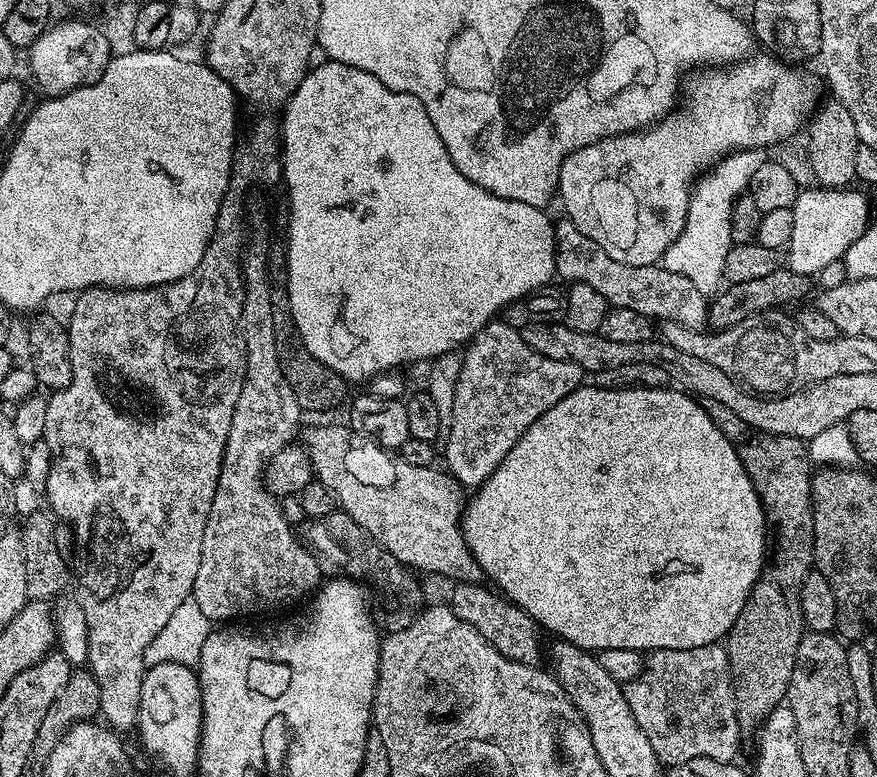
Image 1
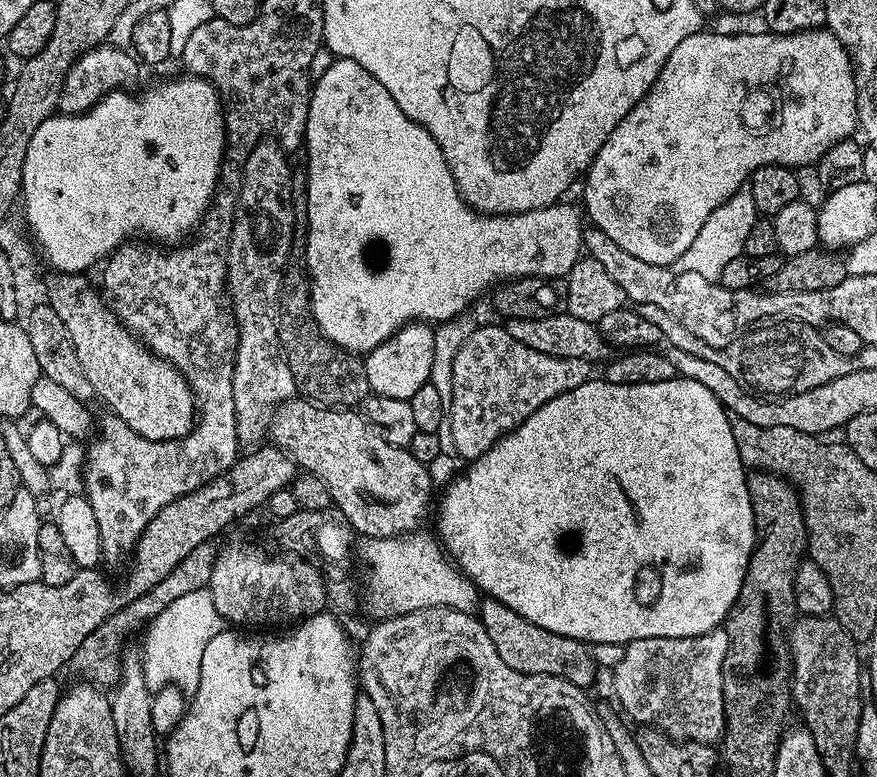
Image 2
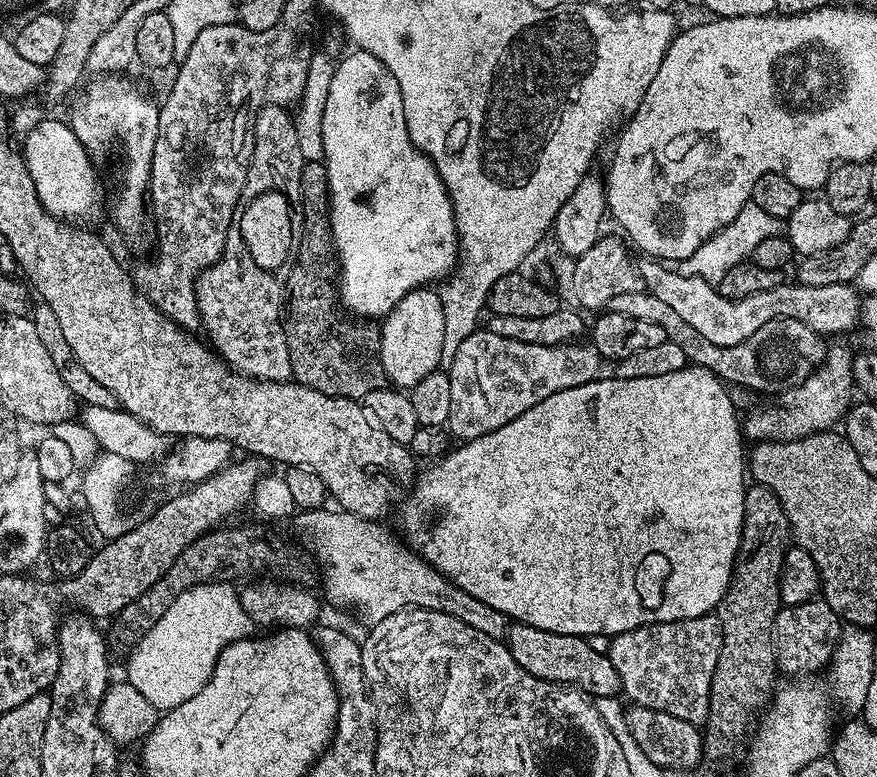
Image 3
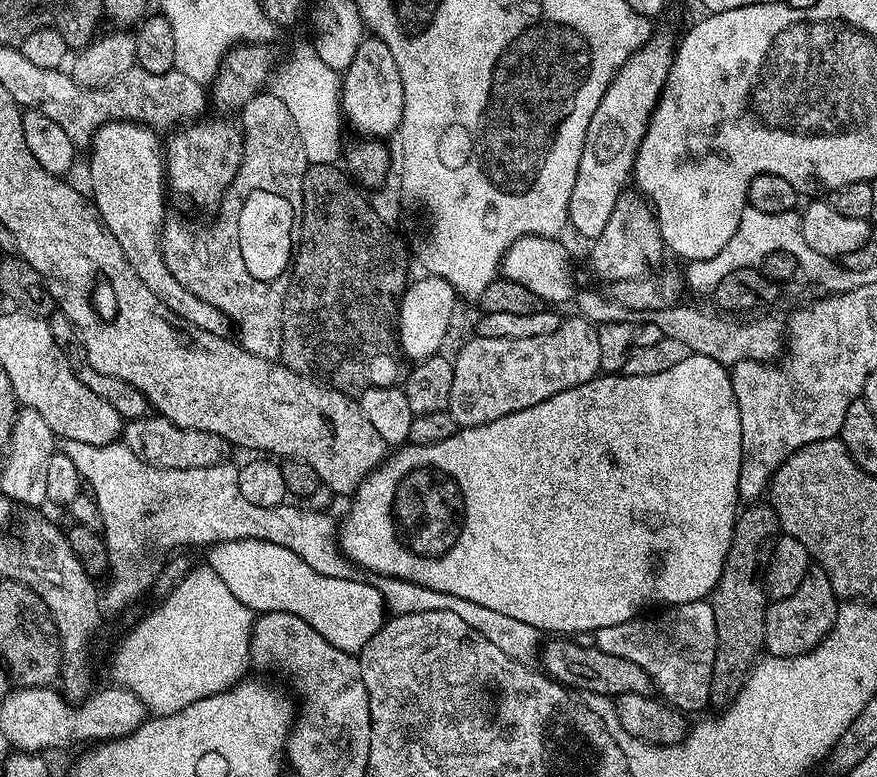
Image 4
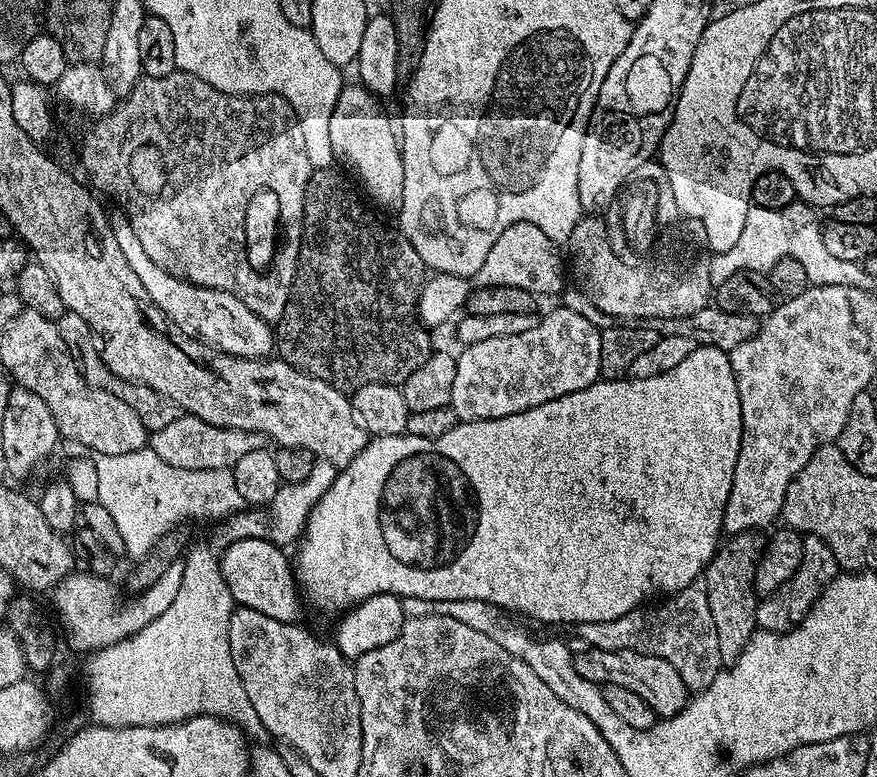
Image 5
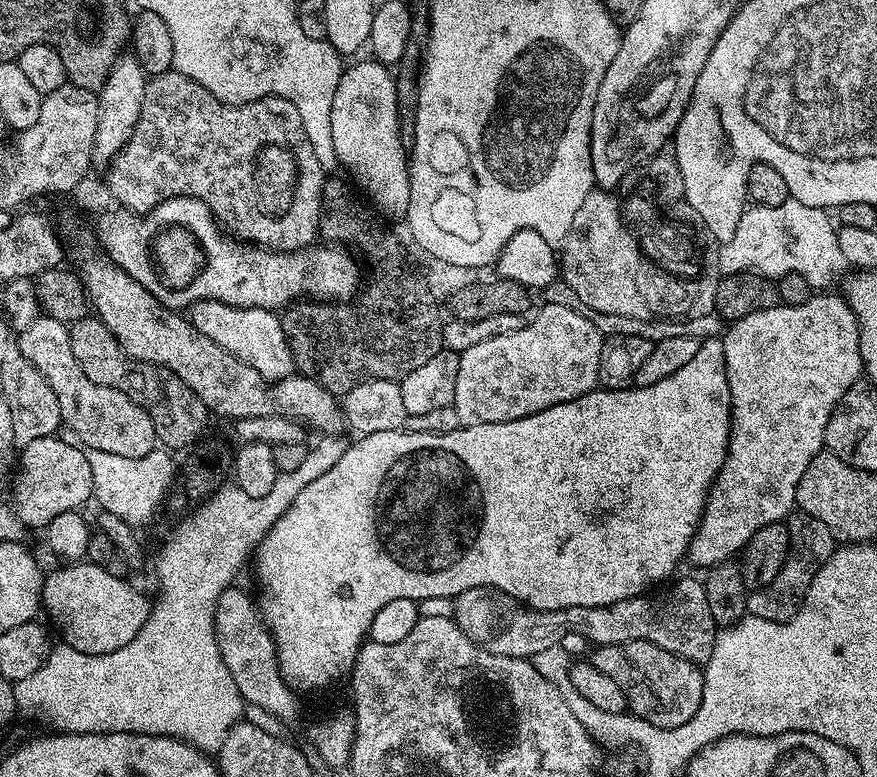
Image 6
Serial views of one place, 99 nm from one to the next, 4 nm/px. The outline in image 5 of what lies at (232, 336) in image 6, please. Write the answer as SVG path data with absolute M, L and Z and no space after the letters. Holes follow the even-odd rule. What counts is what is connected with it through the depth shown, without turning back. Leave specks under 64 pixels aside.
M113 215L111 221L114 238L118 238L118 246L126 262L130 262L134 274L138 274L138 279L142 281L142 286L146 286L146 294L150 294L154 306L158 306L158 310L162 310L162 314L166 314L166 318L170 318L174 326L191 332L204 343L213 345L231 356L245 356L254 360L273 355L273 325L258 318L258 314L254 314L254 310L250 310L250 306L246 306L242 298L234 298L234 294L226 290L214 290L192 284L189 280L180 280L174 274L162 270L162 266L150 262L150 254L146 254L142 242L138 242L138 234L134 234L134 226L127 216Z

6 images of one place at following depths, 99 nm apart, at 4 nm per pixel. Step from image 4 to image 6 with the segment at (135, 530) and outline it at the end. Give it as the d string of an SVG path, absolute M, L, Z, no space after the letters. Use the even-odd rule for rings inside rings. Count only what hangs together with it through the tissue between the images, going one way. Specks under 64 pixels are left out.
M84 448L84 452L93 475L95 503L100 503L101 509L116 514L133 526L150 523L172 484L172 475L178 472L177 465L175 468L168 457L171 455L164 450L146 454L146 458L121 458L119 454L106 454L93 448Z

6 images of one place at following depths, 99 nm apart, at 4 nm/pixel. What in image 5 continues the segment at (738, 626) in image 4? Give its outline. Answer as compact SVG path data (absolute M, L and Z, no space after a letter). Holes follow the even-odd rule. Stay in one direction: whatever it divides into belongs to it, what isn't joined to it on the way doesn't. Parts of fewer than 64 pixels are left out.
M763 531L738 532L729 535L712 555L712 561L704 568L702 587L706 602L710 602L710 615L714 617L714 630L718 630L720 659L731 662L738 658L748 645L756 626L758 597L754 586L756 564L764 553L766 536Z

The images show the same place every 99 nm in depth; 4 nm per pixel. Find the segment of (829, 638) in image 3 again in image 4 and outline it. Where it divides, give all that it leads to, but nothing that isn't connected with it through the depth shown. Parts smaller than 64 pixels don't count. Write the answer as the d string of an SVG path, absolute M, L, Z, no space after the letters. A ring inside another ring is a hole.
M818 566L809 567L802 586L790 598L773 600L766 610L764 648L769 656L801 656L813 652L834 626L838 598L830 586L830 578Z

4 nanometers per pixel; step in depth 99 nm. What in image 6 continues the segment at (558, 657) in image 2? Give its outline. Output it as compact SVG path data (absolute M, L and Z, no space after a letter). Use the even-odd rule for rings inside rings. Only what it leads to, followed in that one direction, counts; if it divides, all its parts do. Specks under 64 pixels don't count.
M639 640L602 644L591 649L590 662L602 670L606 678L622 686L622 694L626 694L631 715L637 720L663 728L682 726L682 722L690 722L690 718L694 718L702 702L703 671L689 660L654 646L654 642Z

